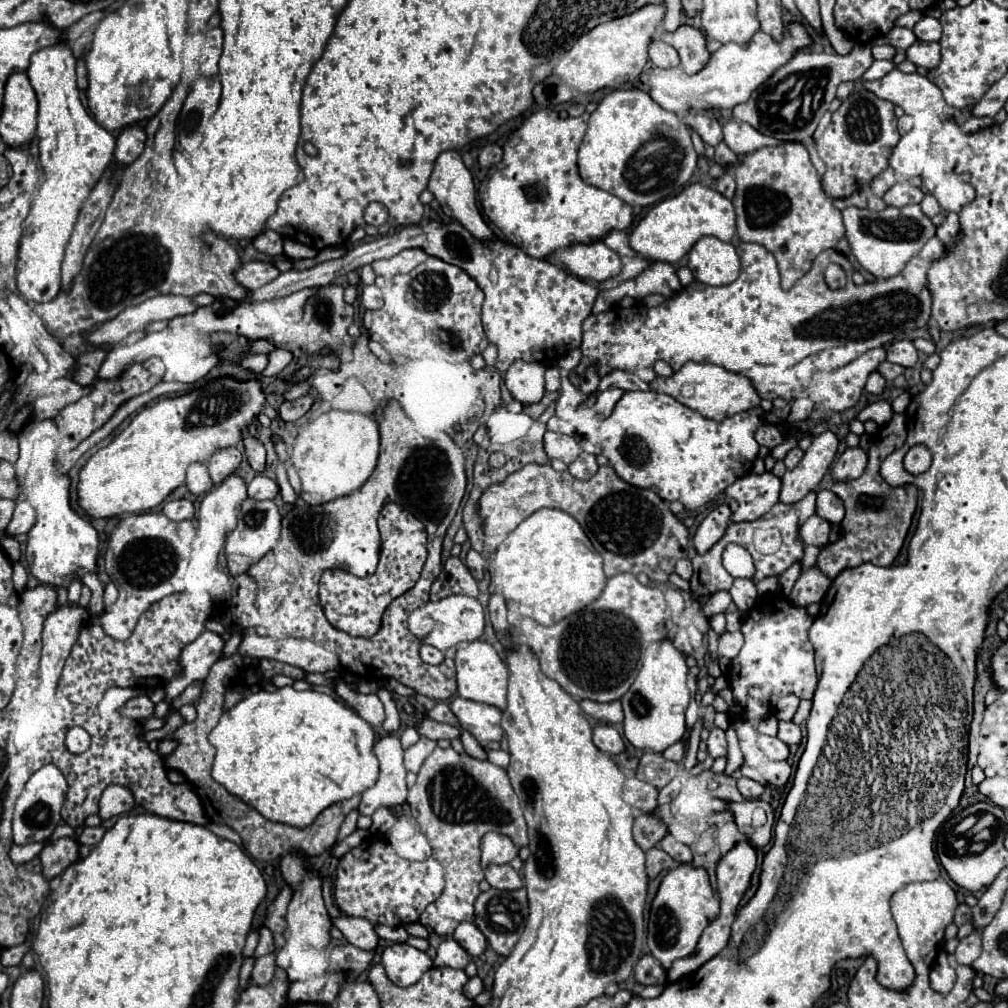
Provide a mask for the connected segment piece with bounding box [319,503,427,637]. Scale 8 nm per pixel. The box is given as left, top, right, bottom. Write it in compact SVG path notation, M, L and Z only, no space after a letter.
M387 503L381 509L379 533L381 533L381 561L373 575L361 579L343 569L327 569L321 575L319 599L321 607L325 609L325 617L335 629L349 633L351 637L371 637L379 631L383 611L391 601L401 597L417 583L427 559L425 525L401 505Z

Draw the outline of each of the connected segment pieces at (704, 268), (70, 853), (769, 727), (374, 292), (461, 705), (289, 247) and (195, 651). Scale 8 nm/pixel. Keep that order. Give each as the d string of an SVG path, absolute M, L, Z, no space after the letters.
M701 237L689 251L687 267L705 285L729 285L739 277L739 257L731 243L717 237Z
M63 837L53 841L51 845L45 845L41 851L41 863L43 863L43 877L47 881L59 877L69 865L81 859L79 855L79 843L71 837Z
M771 715L771 717L767 717L765 721L761 721L761 723L759 723L757 731L759 731L759 733L763 733L763 735L771 735L771 737L775 737L775 735L777 735L777 731L779 731L779 721Z
M365 285L361 291L361 303L365 309L381 309L383 307L383 291L377 285Z
M455 697L451 703L451 711L457 715L461 729L467 729L471 735L475 735L475 739L481 745L503 739L503 729L501 729L503 713L497 707Z
M287 239L287 241L283 243L283 249L285 249L285 255L287 255L289 259L305 259L305 257L315 257L315 255L317 255L315 249L307 247L307 245L303 245L303 243L291 241L291 239Z
M205 631L195 641L183 647L179 655L181 671L167 683L167 699L179 697L191 683L203 681L211 665L221 657L223 639L217 633Z

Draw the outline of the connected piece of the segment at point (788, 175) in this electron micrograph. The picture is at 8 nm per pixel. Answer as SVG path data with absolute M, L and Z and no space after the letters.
M785 143L777 147L757 149L755 153L741 157L733 173L737 181L737 191L733 197L733 205L737 211L737 235L741 241L759 243L775 255L781 273L781 287L789 289L799 277L803 277L811 269L811 261L821 251L835 247L843 239L845 227L841 211L835 207L833 199L825 195L819 173L801 143Z

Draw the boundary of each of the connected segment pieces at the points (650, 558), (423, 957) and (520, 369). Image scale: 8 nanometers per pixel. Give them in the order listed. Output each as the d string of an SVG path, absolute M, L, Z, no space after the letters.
M529 463L509 475L501 485L489 487L479 499L485 535L511 533L521 521L543 507L567 511L579 521L593 547L601 553L609 577L629 571L633 575L645 573L651 581L663 583L673 573L675 563L687 555L689 531L671 513L669 505L655 491L625 483L609 465L599 467L591 479L579 481L569 471L559 473L551 465Z
M395 943L383 951L383 967L395 985L409 987L417 983L427 969L433 967L433 961L427 953L409 947L407 943Z
M515 361L507 373L505 373L505 387L523 405L539 403L545 395L545 373L543 363L527 363L527 361Z

